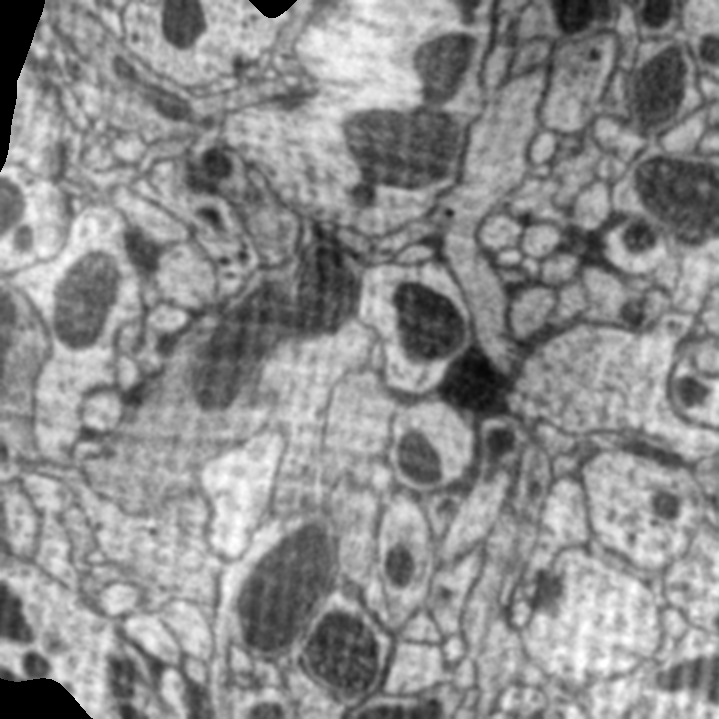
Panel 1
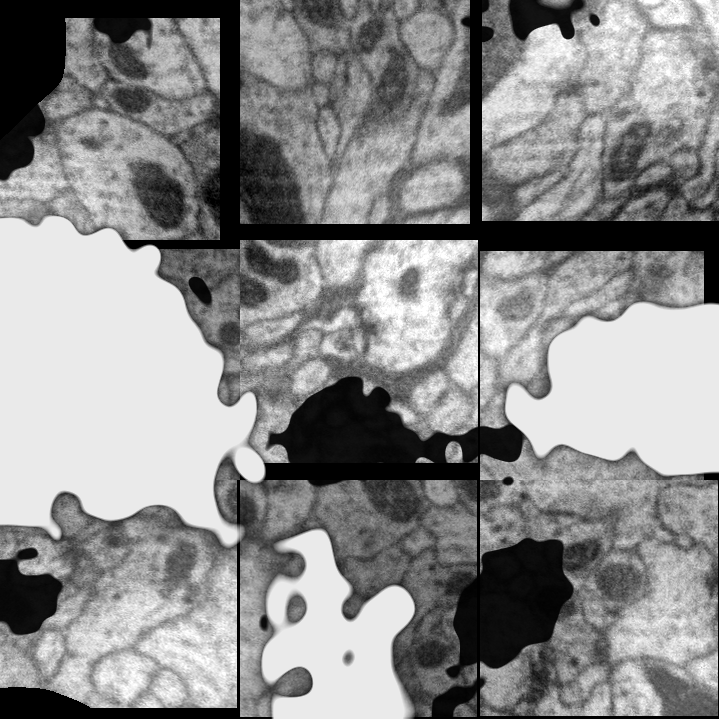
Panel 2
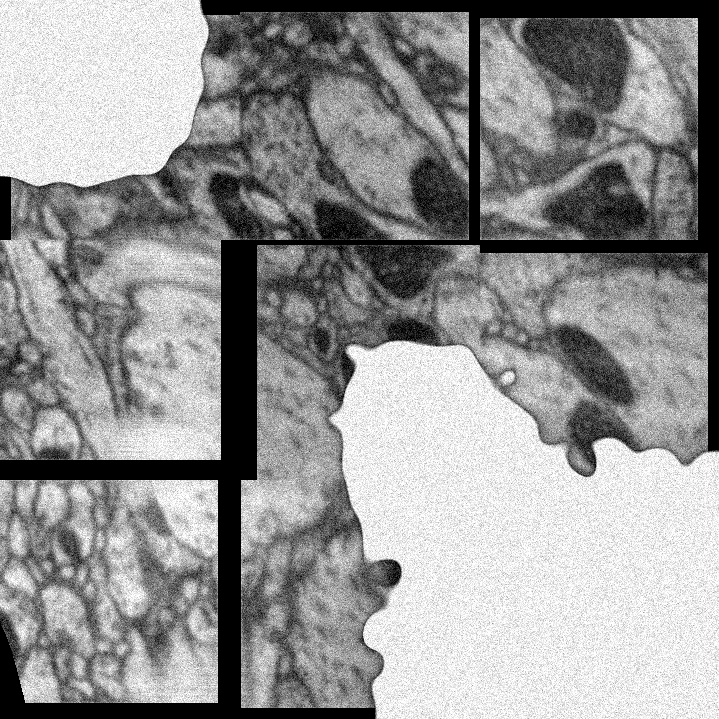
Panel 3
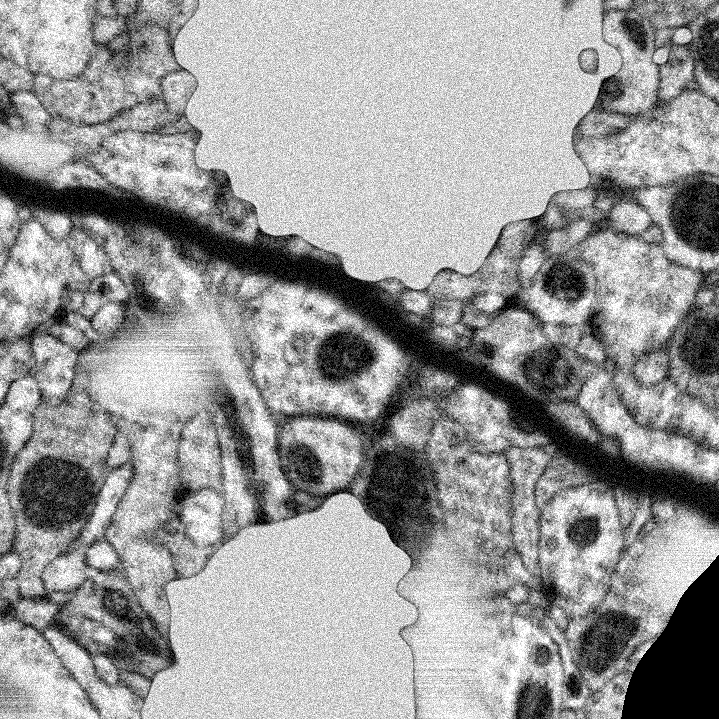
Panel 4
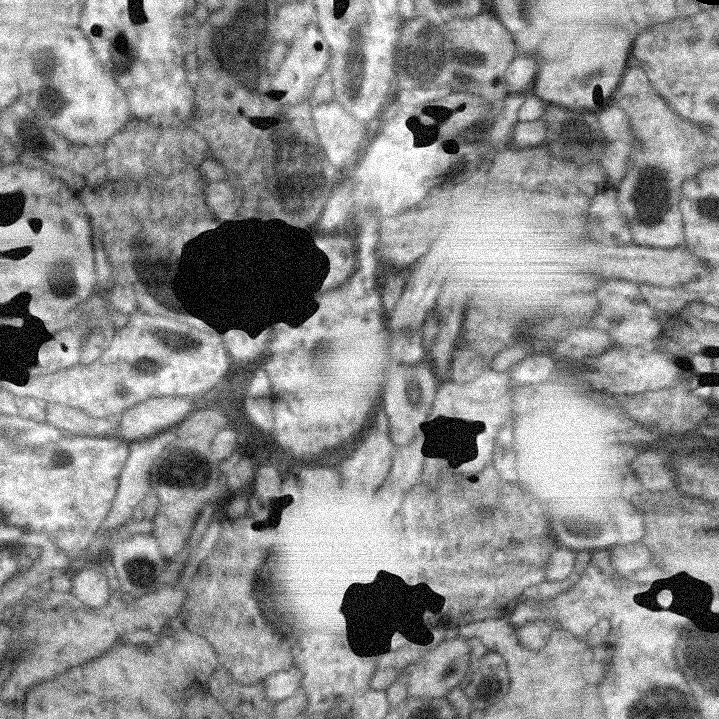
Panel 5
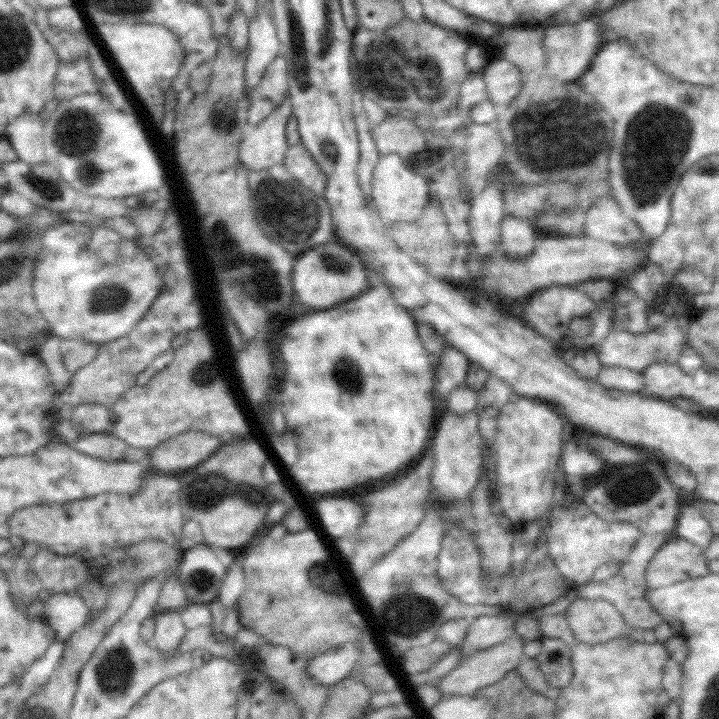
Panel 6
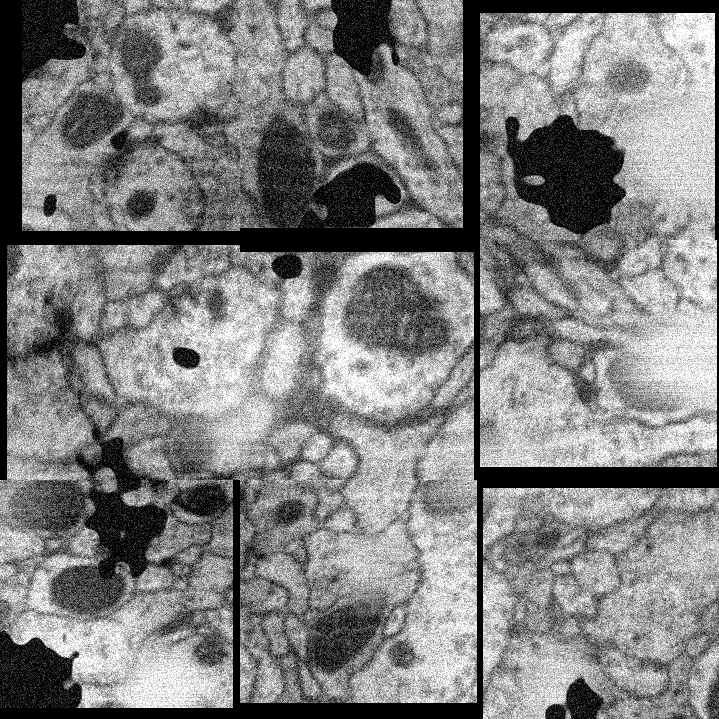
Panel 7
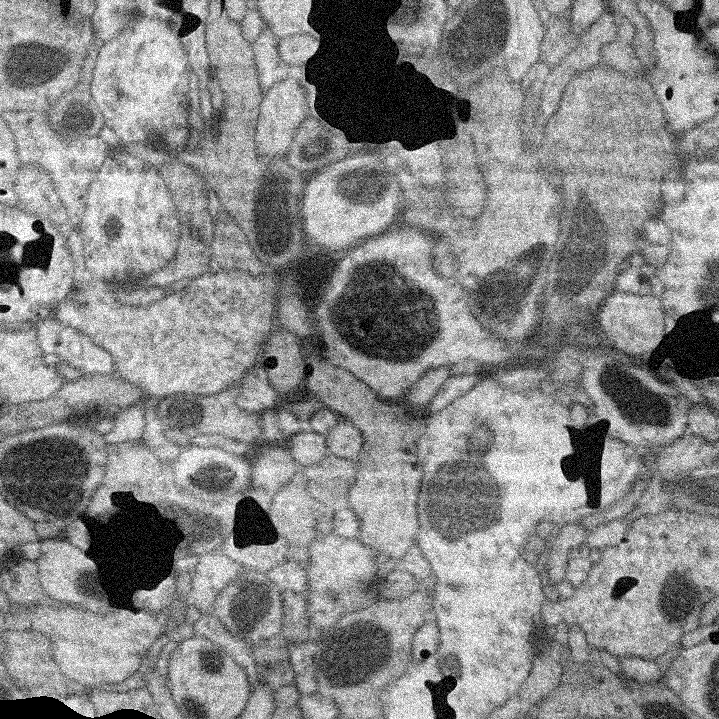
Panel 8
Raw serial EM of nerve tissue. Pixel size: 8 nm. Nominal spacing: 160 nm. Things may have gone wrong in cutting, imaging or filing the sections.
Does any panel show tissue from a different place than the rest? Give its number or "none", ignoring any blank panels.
3

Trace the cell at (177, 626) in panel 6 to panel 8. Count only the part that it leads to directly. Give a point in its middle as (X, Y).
(155, 596)

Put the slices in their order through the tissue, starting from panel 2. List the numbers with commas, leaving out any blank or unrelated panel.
2, 5, 6, 4, 7, 8, 1

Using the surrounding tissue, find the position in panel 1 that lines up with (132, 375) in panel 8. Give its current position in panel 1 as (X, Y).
(672, 370)

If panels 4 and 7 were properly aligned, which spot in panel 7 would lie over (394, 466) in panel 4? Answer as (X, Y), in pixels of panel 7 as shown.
(306, 196)

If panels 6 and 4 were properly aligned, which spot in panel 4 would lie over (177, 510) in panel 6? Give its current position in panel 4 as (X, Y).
(572, 367)

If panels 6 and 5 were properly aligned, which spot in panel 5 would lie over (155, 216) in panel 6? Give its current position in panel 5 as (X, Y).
(102, 196)

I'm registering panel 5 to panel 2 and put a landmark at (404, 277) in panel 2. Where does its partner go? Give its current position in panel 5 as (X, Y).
(314, 351)

